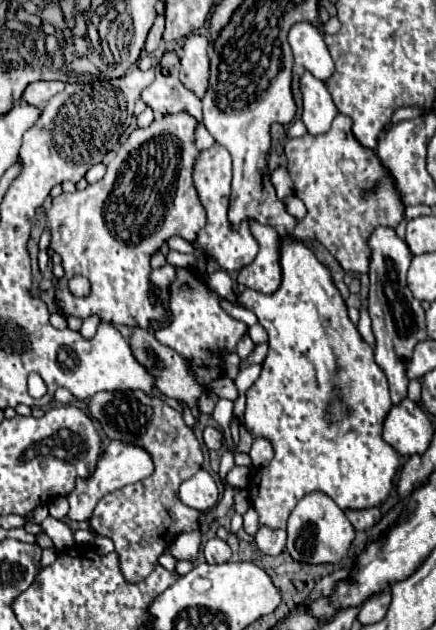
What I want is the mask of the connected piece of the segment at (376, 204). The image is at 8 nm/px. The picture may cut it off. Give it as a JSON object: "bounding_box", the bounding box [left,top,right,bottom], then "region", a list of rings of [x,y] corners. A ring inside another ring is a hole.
{"bounding_box":[285,115,403,273],"region":[[[337,115],[333,119],[331,129],[325,135],[309,135],[289,139],[285,143],[287,155],[287,169],[295,183],[295,195],[305,203],[307,217],[297,223],[293,235],[305,241],[319,241],[343,267],[343,271],[367,273],[369,269],[369,247],[367,237],[377,225],[397,227],[403,219],[403,205],[395,191],[395,181],[391,179],[389,171],[381,165],[379,157],[359,145],[359,141],[351,133],[351,119],[347,115]]]}

